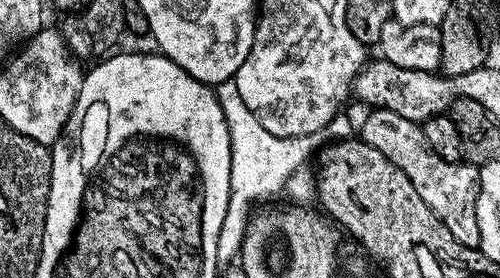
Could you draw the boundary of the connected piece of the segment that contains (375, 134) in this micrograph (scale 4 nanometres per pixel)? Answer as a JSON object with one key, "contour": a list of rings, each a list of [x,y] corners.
{"contour":[[[372,109],[364,119],[364,128],[358,131],[359,138],[374,145],[378,153],[390,157],[406,177],[418,189],[418,197],[430,205],[430,209],[443,221],[446,229],[454,233],[454,237],[462,245],[479,248],[478,217],[476,216],[476,202],[480,192],[480,167],[467,161],[451,163],[442,161],[426,145],[423,126],[414,121],[406,121],[406,117],[398,117],[398,113]]]}

